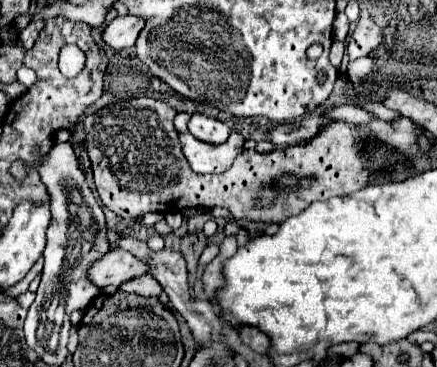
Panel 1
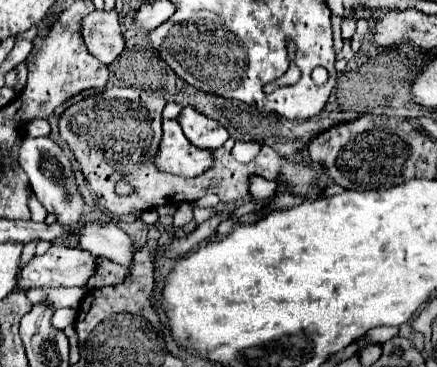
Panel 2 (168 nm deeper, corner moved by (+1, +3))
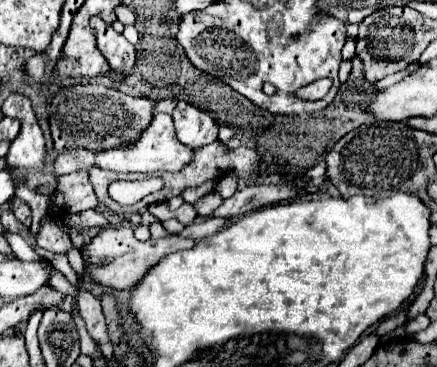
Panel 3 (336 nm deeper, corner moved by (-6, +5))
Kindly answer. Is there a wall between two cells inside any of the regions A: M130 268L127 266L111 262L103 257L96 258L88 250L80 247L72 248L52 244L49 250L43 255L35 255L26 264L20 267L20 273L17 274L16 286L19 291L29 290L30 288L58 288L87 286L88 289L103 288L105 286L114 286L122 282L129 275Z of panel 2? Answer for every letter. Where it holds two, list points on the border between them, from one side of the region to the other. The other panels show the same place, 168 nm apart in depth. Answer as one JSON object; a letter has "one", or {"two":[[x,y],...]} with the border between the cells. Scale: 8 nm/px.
{"A":{"two":[[97,258],[95,268],[86,285]]}}

